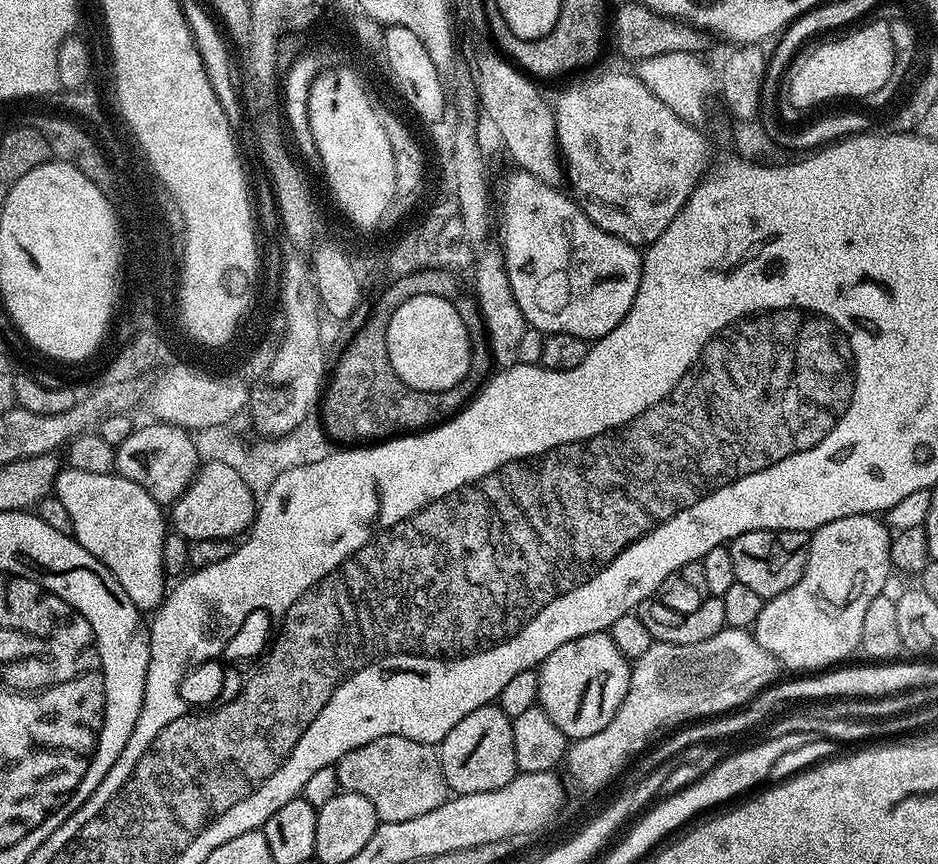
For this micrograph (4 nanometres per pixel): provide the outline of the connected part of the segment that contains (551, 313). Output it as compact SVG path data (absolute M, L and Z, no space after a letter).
M512 170L512 173L505 178L504 185L500 188L500 240L504 243L502 267L508 277L512 297L515 298L516 305L520 308L520 315L523 316L525 325L537 328L538 331L545 334L565 332L566 334L577 335L578 338L587 342L595 342L606 334L610 334L610 330L614 330L614 326L618 326L618 322L622 322L622 318L626 318L626 314L638 294L638 282L642 274L642 256L637 245L628 244L622 238L602 230L583 212L579 203L575 204L577 201L571 195L568 197L566 193L559 192L560 190L559 187L551 184L543 184L541 180L534 178L534 174L529 172Z

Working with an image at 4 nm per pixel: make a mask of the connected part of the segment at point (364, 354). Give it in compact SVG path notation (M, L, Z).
M415 272L392 283L385 283L384 293L377 298L376 305L372 308L372 317L353 334L352 341L345 346L344 353L336 364L336 369L333 372L331 369L330 379L322 392L322 423L333 441L341 440L341 445L344 446L360 446L365 442L383 442L389 438L434 428L455 416L489 379L494 359L492 349L488 347L484 315L480 312L479 303L468 296L455 297L454 300L458 314L468 328L468 341L472 351L472 361L462 382L458 382L450 390L419 392L406 386L406 382L398 378L394 366L388 360L388 323L394 310L398 310L402 302L425 295L424 278L424 272Z

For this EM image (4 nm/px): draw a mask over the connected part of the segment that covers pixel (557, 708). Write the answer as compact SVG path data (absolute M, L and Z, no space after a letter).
M608 632L586 634L582 638L574 638L554 654L550 654L538 668L538 707L546 710L554 721L554 726L568 736L569 741L590 738L590 734L598 734L610 718L622 706L622 698L626 698L626 690L630 686L632 664L614 646Z

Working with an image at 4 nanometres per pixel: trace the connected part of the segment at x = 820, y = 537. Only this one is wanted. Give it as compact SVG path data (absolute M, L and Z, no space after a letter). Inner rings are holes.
M872 514L838 518L815 529L810 536L810 554L802 578L798 578L790 590L778 594L773 600L765 600L762 614L758 614L754 625L758 646L769 652L776 659L777 665L784 667L785 664L793 668L796 674L824 670L847 661L844 659L861 647L862 626L870 602L887 589L888 572L893 571L891 545L892 536L887 523Z

